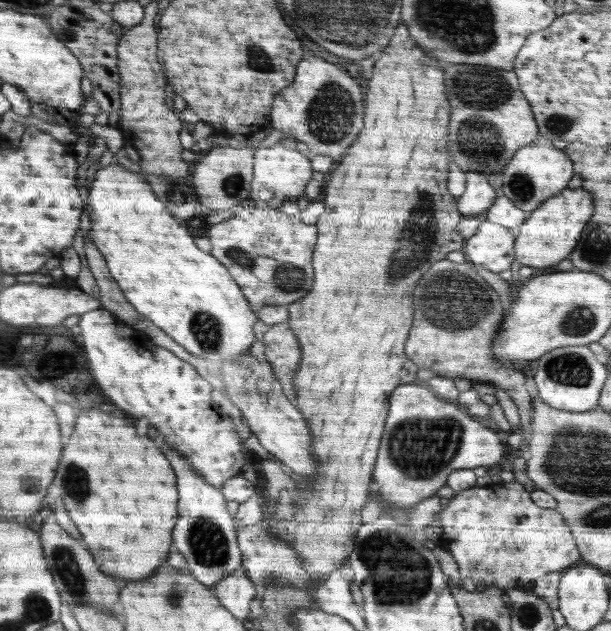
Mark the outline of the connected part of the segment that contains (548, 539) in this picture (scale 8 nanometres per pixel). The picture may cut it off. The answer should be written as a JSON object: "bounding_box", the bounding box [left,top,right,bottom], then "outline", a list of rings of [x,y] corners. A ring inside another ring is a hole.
{"bounding_box":[410,481,581,591],"outline":[[[515,481],[503,482],[503,486],[495,488],[469,488],[465,492],[455,494],[445,508],[441,506],[437,496],[433,496],[431,500],[423,500],[423,504],[414,505],[415,508],[410,508],[413,513],[410,526],[414,531],[423,530],[425,526],[439,520],[441,544],[445,540],[447,548],[453,552],[461,578],[471,578],[475,584],[486,588],[493,584],[503,591],[509,591],[532,585],[534,580],[541,576],[555,570],[564,571],[581,560],[581,551],[575,544],[573,532],[563,519],[562,513],[542,506],[539,508],[539,505],[533,502],[530,493]]]}

